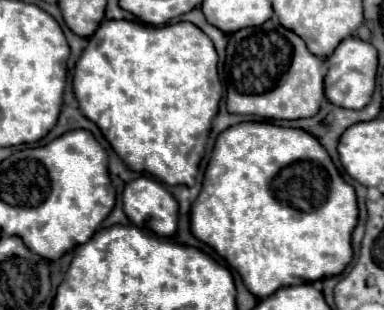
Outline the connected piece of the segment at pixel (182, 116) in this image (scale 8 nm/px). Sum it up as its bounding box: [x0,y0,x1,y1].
[74,21,222,185]

